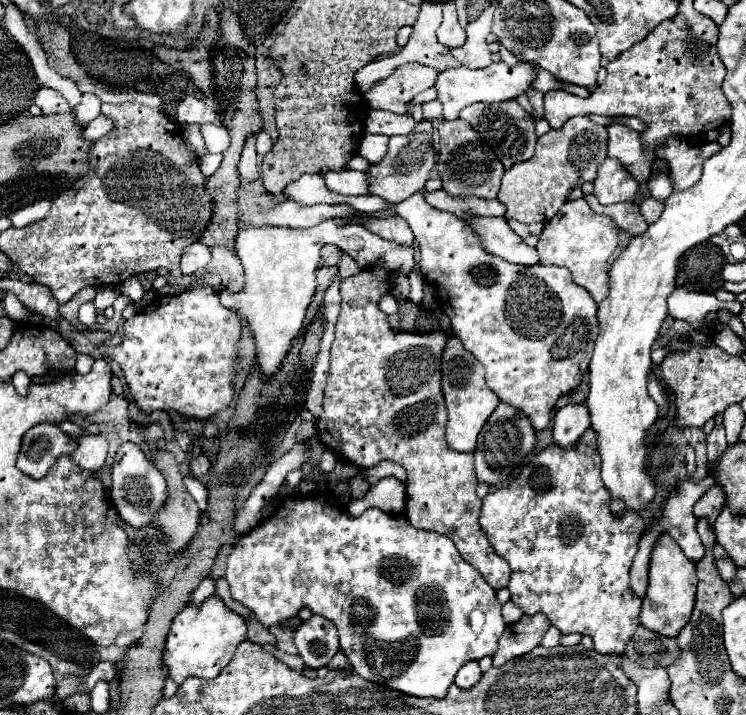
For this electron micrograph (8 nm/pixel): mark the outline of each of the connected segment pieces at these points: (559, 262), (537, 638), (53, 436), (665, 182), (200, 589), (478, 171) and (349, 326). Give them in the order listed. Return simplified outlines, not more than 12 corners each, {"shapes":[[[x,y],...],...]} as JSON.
{"shapes":[[[585,200],[547,222],[537,252],[607,298],[617,224]],[[541,612],[501,634],[493,666],[537,648],[549,626]],[[55,424],[23,436],[17,468],[43,478],[77,440]],[[669,174],[649,180],[651,196],[659,202],[673,192]],[[213,578],[203,580],[191,594],[193,604],[215,594]],[[461,120],[437,124],[437,170],[457,198],[495,198],[505,172]],[[383,260],[341,282],[317,438],[407,470],[407,520],[487,584],[473,452],[445,444],[441,332],[395,332]]]}

